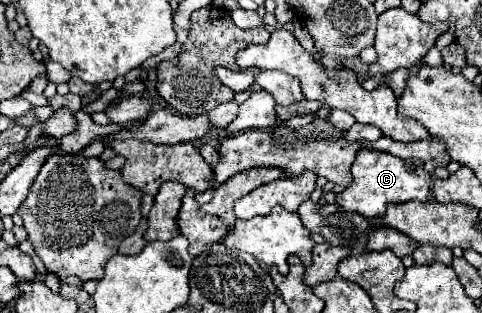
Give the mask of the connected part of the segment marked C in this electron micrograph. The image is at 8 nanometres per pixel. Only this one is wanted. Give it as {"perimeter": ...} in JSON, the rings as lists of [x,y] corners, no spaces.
{"perimeter":[[[360,148],[356,162],[352,164],[352,182],[346,186],[344,192],[336,196],[336,202],[350,212],[356,212],[364,218],[380,218],[386,212],[388,204],[420,200],[426,202],[430,196],[432,178],[422,168],[420,160],[402,160],[394,154],[386,154],[380,150]]]}

